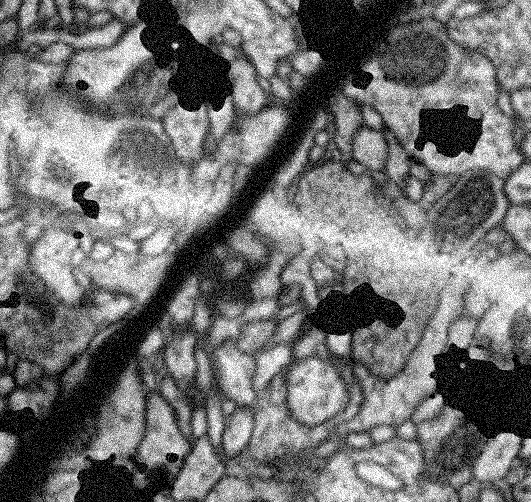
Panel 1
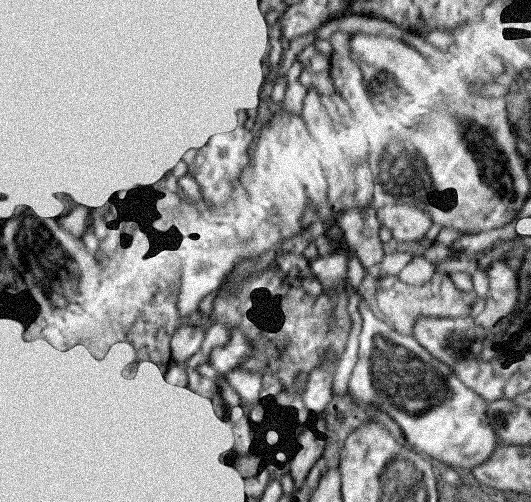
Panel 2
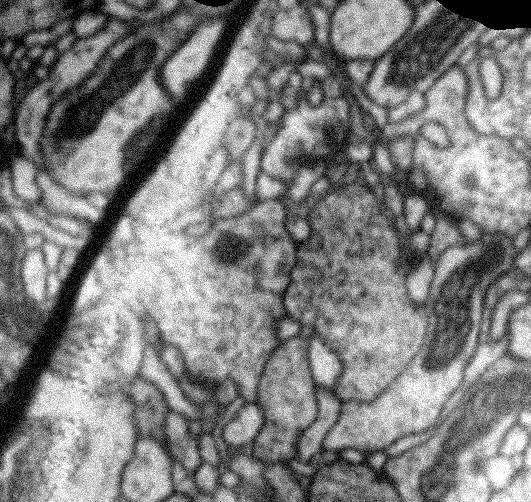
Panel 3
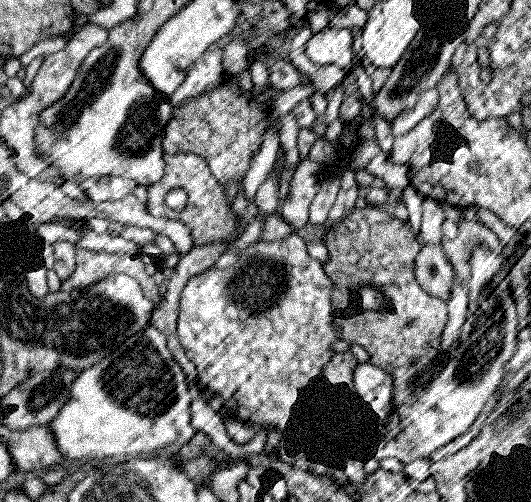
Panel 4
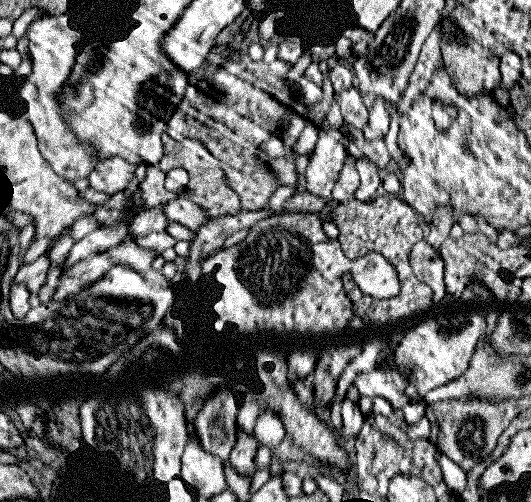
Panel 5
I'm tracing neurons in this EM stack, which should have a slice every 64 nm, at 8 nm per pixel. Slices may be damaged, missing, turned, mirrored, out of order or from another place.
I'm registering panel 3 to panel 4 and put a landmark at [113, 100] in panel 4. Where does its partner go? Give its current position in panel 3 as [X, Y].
[137, 101]

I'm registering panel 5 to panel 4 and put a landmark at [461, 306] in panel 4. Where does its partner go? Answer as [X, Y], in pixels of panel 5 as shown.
[450, 291]

